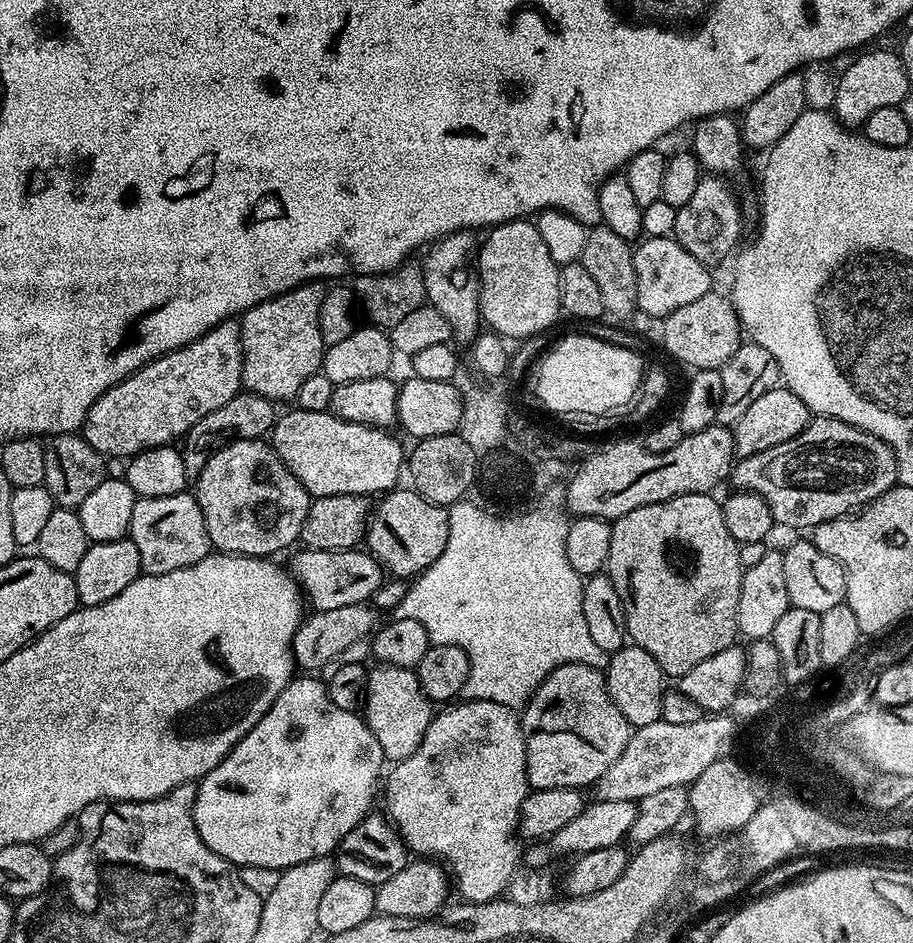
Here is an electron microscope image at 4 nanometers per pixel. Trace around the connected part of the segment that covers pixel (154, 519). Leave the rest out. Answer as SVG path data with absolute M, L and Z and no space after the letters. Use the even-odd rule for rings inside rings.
M188 490L162 498L139 497L134 514L130 514L128 536L138 546L140 570L146 576L161 576L194 566L213 551L206 518L202 518L195 495Z

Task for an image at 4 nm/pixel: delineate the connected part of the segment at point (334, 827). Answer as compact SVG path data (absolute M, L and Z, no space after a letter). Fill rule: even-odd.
M308 674L301 675L301 677L301 680L300 677L294 678L286 685L282 694L278 694L274 706L270 706L270 710L266 710L266 714L256 723L254 730L250 730L250 734L246 734L242 742L234 746L231 754L218 766L214 766L214 770L210 770L210 774L206 774L203 780L199 781L192 811L198 834L202 842L206 842L210 850L214 850L214 854L226 858L234 865L270 866L283 870L290 866L298 866L302 862L310 862L319 856L331 857L339 849L342 838L346 838L346 834L354 830L357 822L369 815L371 808L368 807L372 804L372 795L375 792L377 795L376 779L380 776L380 767L385 767L386 764L382 746L378 746L378 738L374 738L363 715L350 710L342 710L342 706L334 706L328 693L327 683L323 679L316 680L320 678L313 678Z

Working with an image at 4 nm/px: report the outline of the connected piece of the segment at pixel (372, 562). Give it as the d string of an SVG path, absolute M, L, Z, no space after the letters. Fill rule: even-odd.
M304 548L293 558L290 571L296 577L307 603L317 612L339 610L342 606L354 606L371 601L386 579L385 569L376 561L375 556L367 550L356 548L337 552Z

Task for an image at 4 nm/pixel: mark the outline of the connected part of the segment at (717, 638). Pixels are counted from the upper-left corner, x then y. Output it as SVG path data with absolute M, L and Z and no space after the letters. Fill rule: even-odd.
M687 492L681 496L670 498L666 502L658 502L650 506L638 506L638 510L630 510L630 514L626 514L622 518L618 518L612 524L612 533L610 534L610 554L606 565L606 575L614 582L614 590L618 590L618 598L622 598L622 610L626 614L626 626L628 627L628 639L635 647L646 650L654 658L654 662L658 662L658 666L662 666L665 677L679 678L684 676L690 670L694 670L694 666L698 666L698 662L706 662L706 658L710 658L714 654L718 654L722 650L733 647L734 641L737 639L738 629L736 626L736 611L738 610L738 594L742 586L742 578L744 577L744 568L740 564L740 545L734 538L730 538L730 530L726 530L726 522L722 522L722 504L719 499L715 500L715 495L707 492Z

